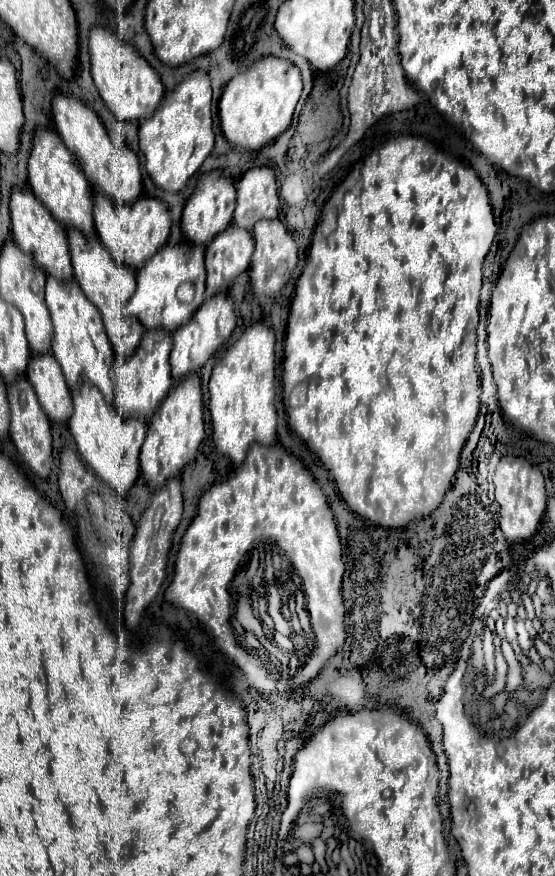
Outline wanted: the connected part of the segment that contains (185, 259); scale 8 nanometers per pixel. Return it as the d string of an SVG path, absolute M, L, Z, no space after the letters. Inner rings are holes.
M166 244L152 260L148 260L148 264L144 264L144 268L140 268L136 282L136 292L126 308L128 316L138 318L146 330L166 330L172 334L176 328L186 324L204 302L204 248Z

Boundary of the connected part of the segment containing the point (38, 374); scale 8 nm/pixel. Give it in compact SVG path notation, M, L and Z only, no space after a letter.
M52 354L32 356L26 378L50 422L62 424L68 420L68 416L72 416L72 396L64 384L64 376L60 376L60 364L52 360Z

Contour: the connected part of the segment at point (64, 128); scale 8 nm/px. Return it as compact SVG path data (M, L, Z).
M58 94L52 100L52 114L54 114L54 128L66 148L76 156L76 160L82 166L82 172L86 174L88 182L104 192L106 196L112 196L122 206L134 204L142 194L142 174L140 174L140 160L136 152L132 150L120 150L112 144L104 124L98 120L98 116L80 100Z

